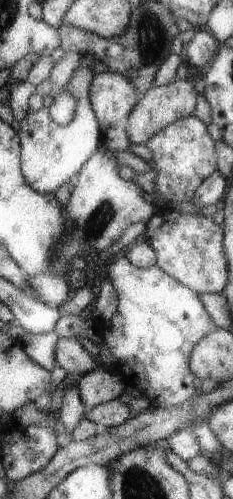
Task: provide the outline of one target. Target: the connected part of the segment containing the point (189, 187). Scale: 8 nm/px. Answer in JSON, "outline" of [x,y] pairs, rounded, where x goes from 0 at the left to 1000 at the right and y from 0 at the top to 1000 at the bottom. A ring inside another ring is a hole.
{"outline":[[[815,228],[708,253],[648,273],[618,293],[652,305],[644,333],[670,343],[661,377],[639,399],[665,409],[807,405],[828,397],[841,375],[888,349],[927,339],[923,285],[884,267],[884,251]],[[730,401],[730,407],[717,405]]]}

